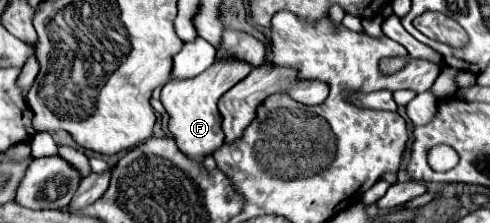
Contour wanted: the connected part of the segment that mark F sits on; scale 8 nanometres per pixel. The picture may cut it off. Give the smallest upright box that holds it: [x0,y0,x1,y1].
[161,60,251,158]

